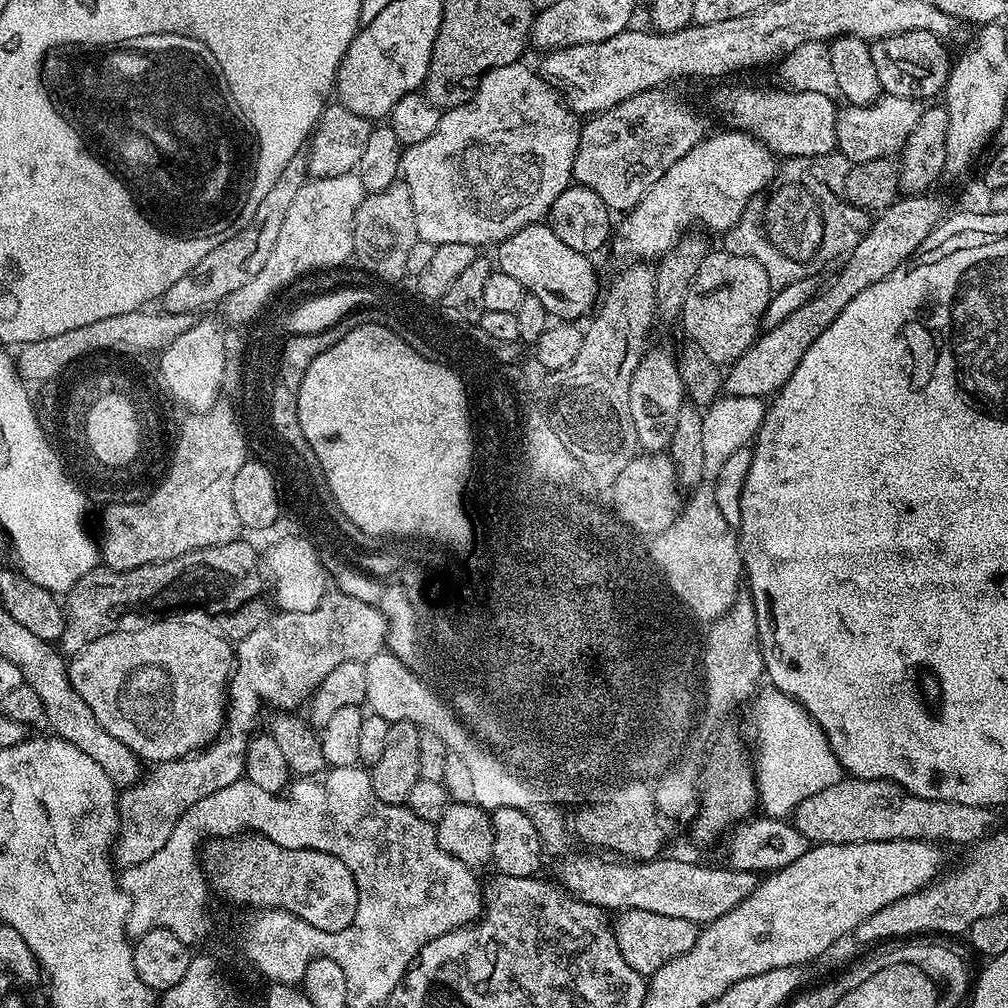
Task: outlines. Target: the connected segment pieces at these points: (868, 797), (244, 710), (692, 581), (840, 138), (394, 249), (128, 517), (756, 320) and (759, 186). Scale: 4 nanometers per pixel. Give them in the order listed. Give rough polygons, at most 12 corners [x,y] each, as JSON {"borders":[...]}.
{"borders":[[[842,778],[790,820],[810,842],[975,845],[997,809]],[[339,590],[235,645],[226,723],[119,793],[121,869],[242,779],[263,700],[299,709],[334,666],[385,651],[383,613]],[[689,493],[654,554],[697,621],[723,617],[743,577],[714,496]],[[887,94],[836,114],[852,164],[895,157],[921,101]],[[397,182],[354,214],[355,263],[403,281],[414,202]],[[187,415],[176,463],[103,509],[98,556],[129,572],[232,546],[245,432]],[[709,251],[686,294],[687,339],[733,364],[773,293],[754,258]],[[746,132],[705,135],[615,225],[623,262],[727,234],[775,180]]]}

